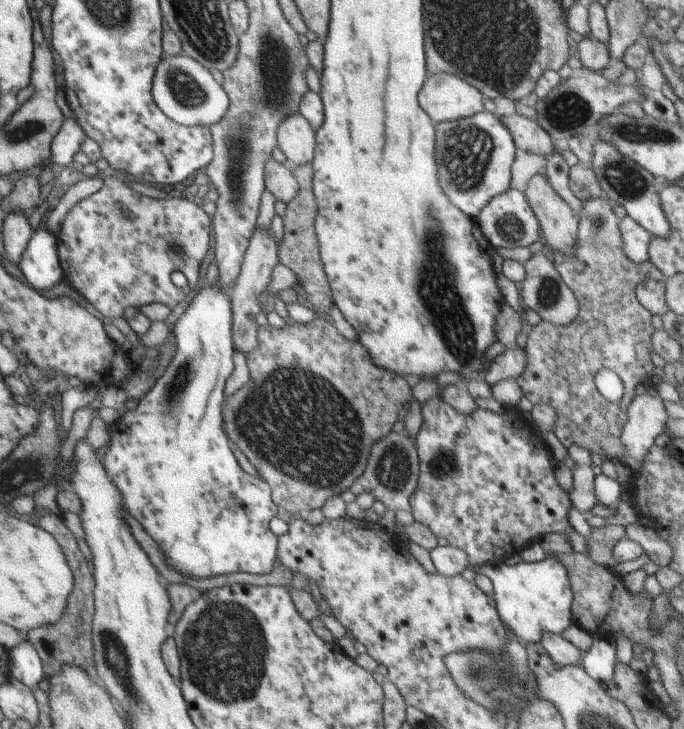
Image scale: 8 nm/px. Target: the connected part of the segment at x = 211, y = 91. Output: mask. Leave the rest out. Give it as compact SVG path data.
M183 53L167 58L163 56L163 60L155 66L150 94L162 114L175 123L189 127L198 125L208 128L211 124L218 124L228 106L222 86L213 80L205 66Z

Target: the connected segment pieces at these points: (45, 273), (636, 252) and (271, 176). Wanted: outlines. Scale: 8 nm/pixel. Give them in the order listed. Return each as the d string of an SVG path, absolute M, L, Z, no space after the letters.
M39 227L23 254L19 268L25 280L37 291L55 288L56 284L64 282L57 237L47 228Z
M623 216L618 224L622 236L622 249L633 264L645 264L649 261L650 234L635 224L629 216Z
M275 160L266 162L266 188L275 198L275 201L289 203L297 196L299 184L291 172L290 166L278 164Z

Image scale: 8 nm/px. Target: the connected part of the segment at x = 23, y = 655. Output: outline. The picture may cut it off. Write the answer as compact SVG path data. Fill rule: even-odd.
M26 639L21 646L10 651L10 675L16 680L27 684L32 690L37 690L39 682L47 678L37 646Z

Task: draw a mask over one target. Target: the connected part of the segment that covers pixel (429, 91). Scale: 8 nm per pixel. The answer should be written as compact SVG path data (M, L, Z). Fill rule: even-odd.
M433 74L427 78L427 88L419 96L423 112L435 122L467 119L481 112L481 93L458 77L449 74Z

